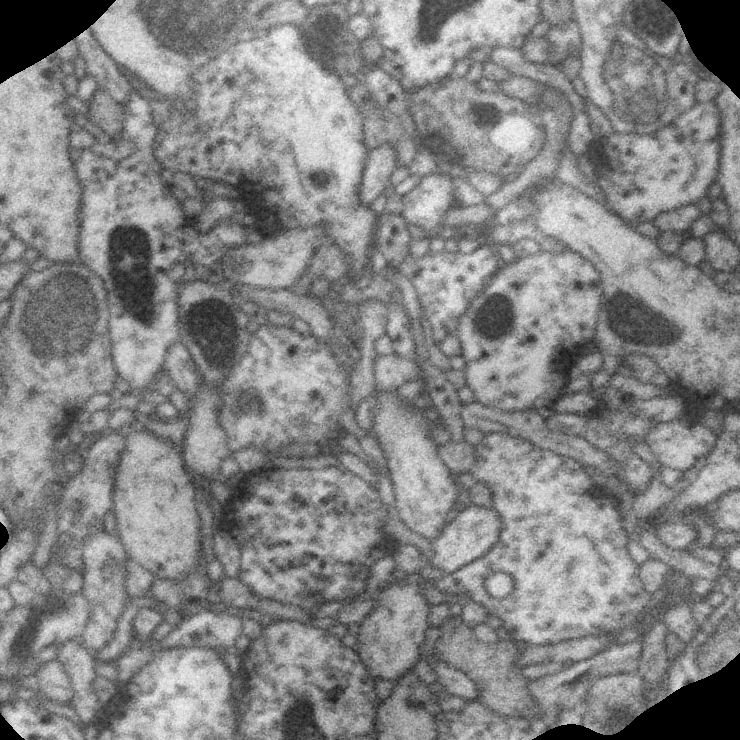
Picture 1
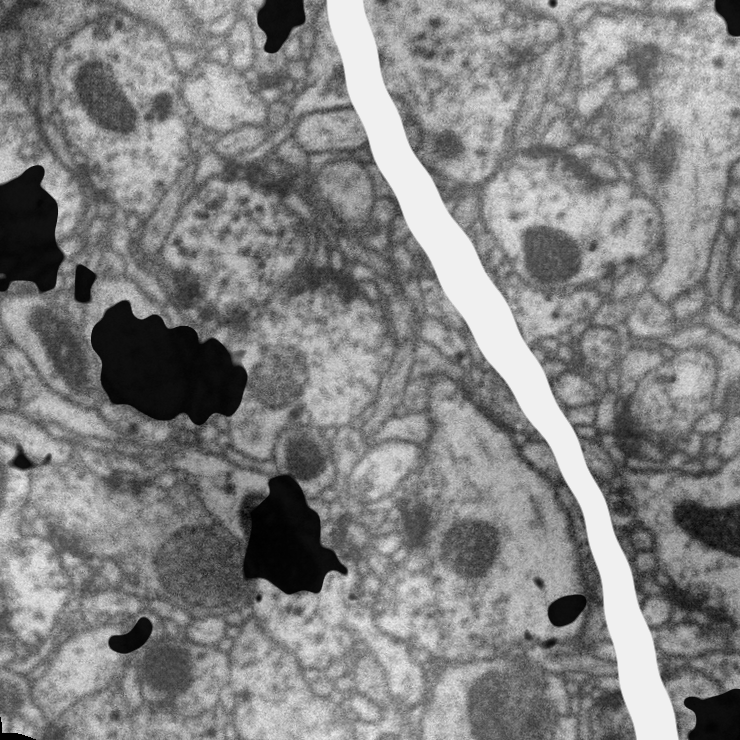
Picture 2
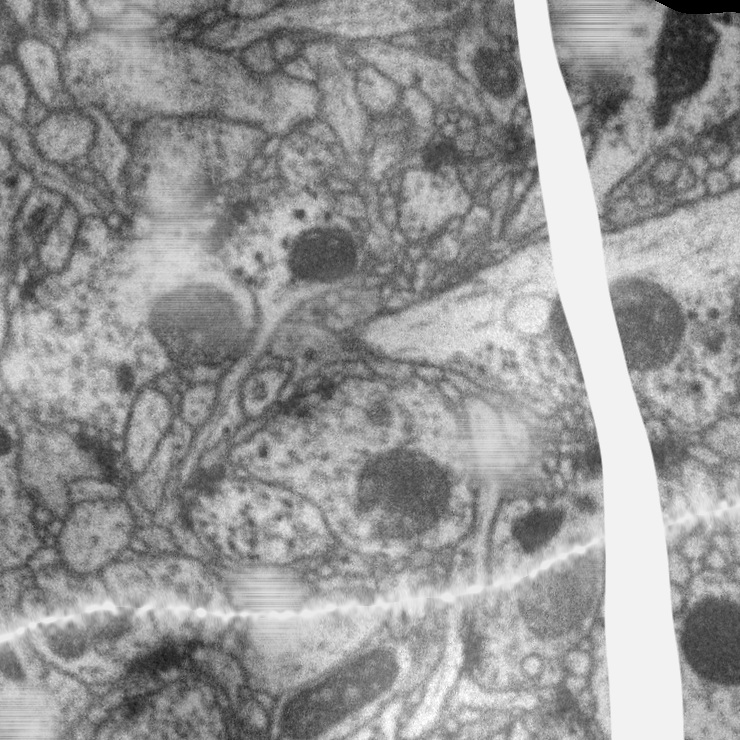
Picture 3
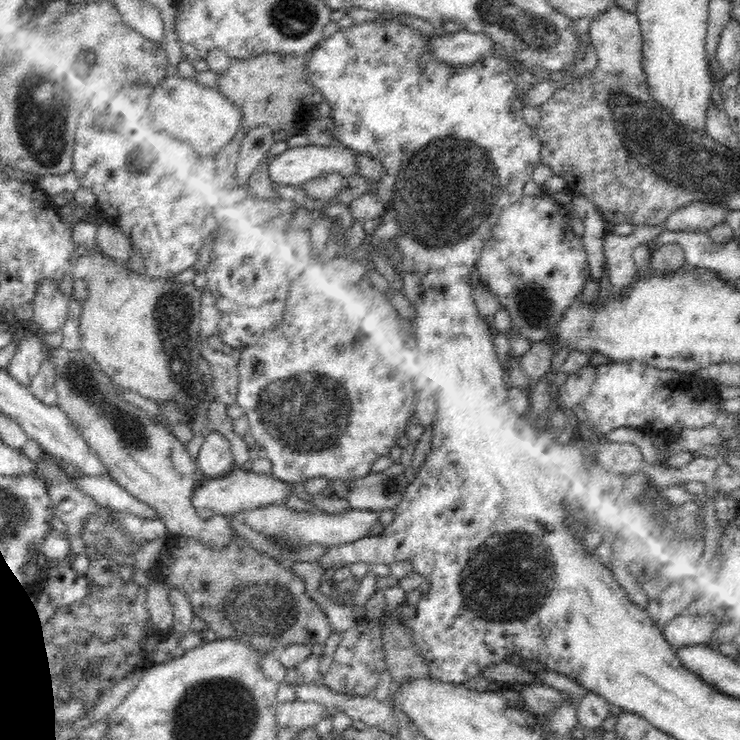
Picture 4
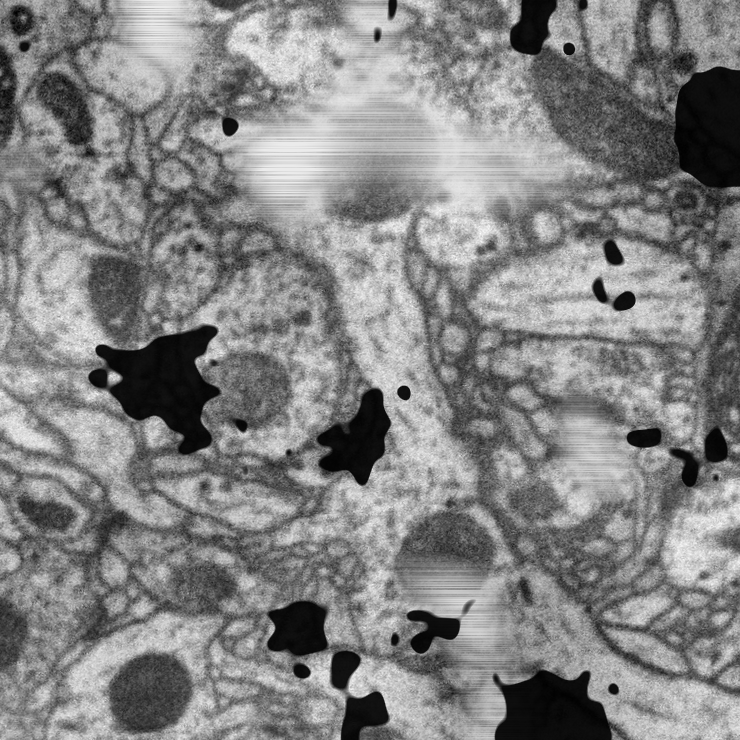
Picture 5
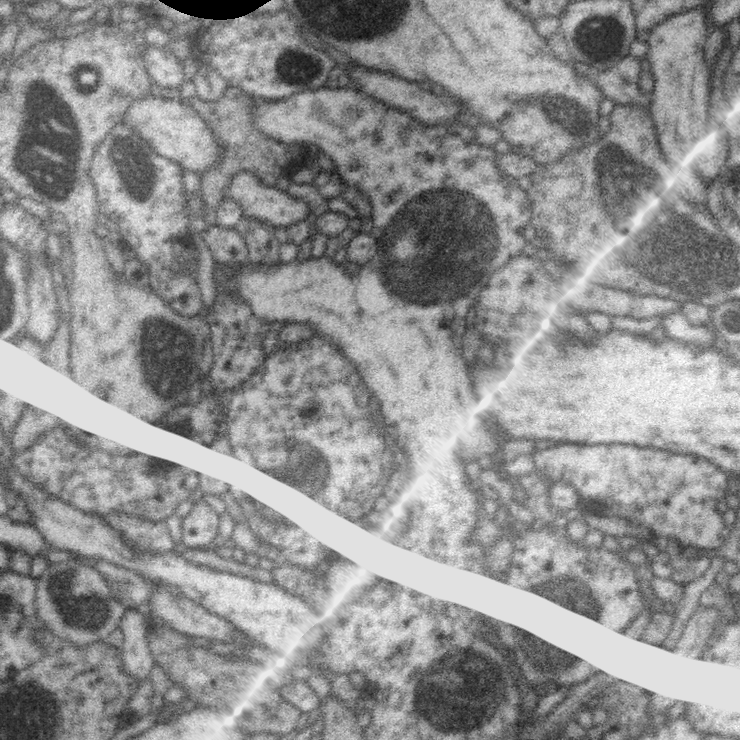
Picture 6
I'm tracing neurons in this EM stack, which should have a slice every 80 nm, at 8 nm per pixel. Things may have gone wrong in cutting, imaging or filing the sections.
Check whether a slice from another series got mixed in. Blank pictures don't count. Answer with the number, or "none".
none

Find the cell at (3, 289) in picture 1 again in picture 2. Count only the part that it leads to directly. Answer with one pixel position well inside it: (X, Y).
(210, 630)

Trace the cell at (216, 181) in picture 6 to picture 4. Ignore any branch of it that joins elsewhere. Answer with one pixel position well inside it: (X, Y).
(271, 91)

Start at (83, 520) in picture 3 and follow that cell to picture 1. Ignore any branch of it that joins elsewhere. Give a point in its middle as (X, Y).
(389, 643)

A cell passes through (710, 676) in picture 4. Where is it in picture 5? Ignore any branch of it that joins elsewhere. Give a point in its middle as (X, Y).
(649, 648)

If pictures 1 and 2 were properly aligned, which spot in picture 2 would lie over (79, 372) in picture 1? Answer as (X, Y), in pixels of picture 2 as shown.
(175, 513)

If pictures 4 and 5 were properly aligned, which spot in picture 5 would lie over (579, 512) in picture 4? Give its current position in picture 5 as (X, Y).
(515, 496)

